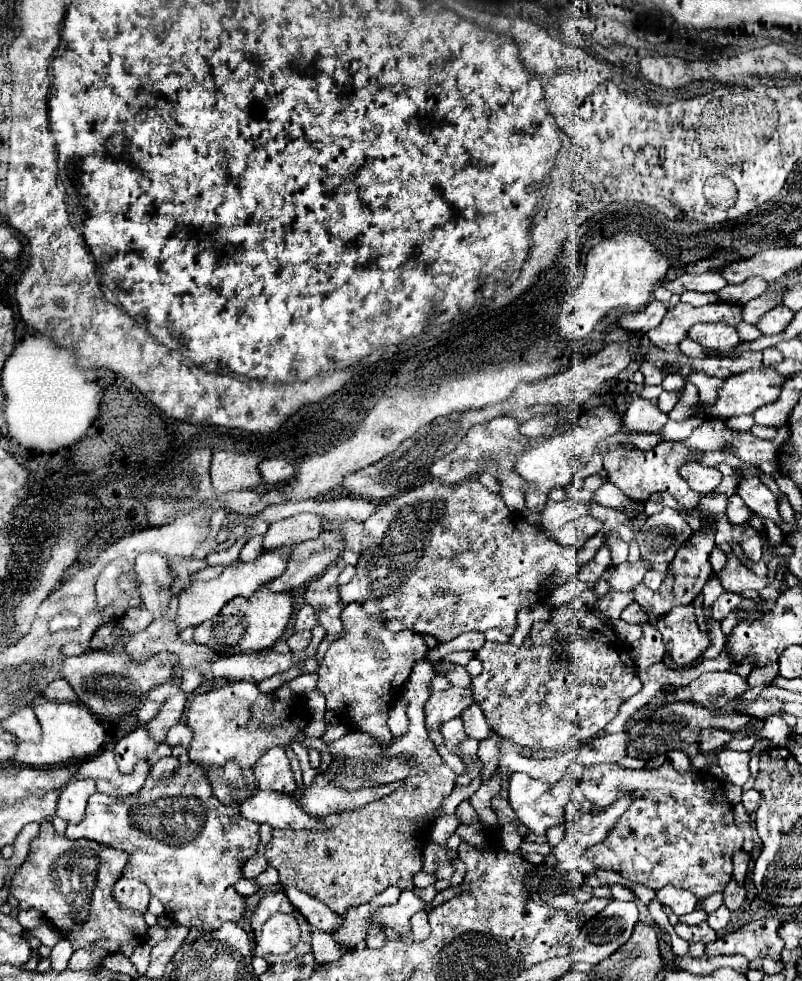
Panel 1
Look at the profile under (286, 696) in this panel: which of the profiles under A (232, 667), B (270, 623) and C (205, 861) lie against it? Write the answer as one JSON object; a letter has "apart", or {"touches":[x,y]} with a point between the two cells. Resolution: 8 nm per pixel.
{"A":{"touches":[245,679]},"B":"apart","C":{"touches":[202,764]}}

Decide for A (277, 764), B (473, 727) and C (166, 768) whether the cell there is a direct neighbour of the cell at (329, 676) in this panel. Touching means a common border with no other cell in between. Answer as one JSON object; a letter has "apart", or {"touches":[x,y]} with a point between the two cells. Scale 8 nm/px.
{"A":"apart","B":"apart","C":"apart"}

